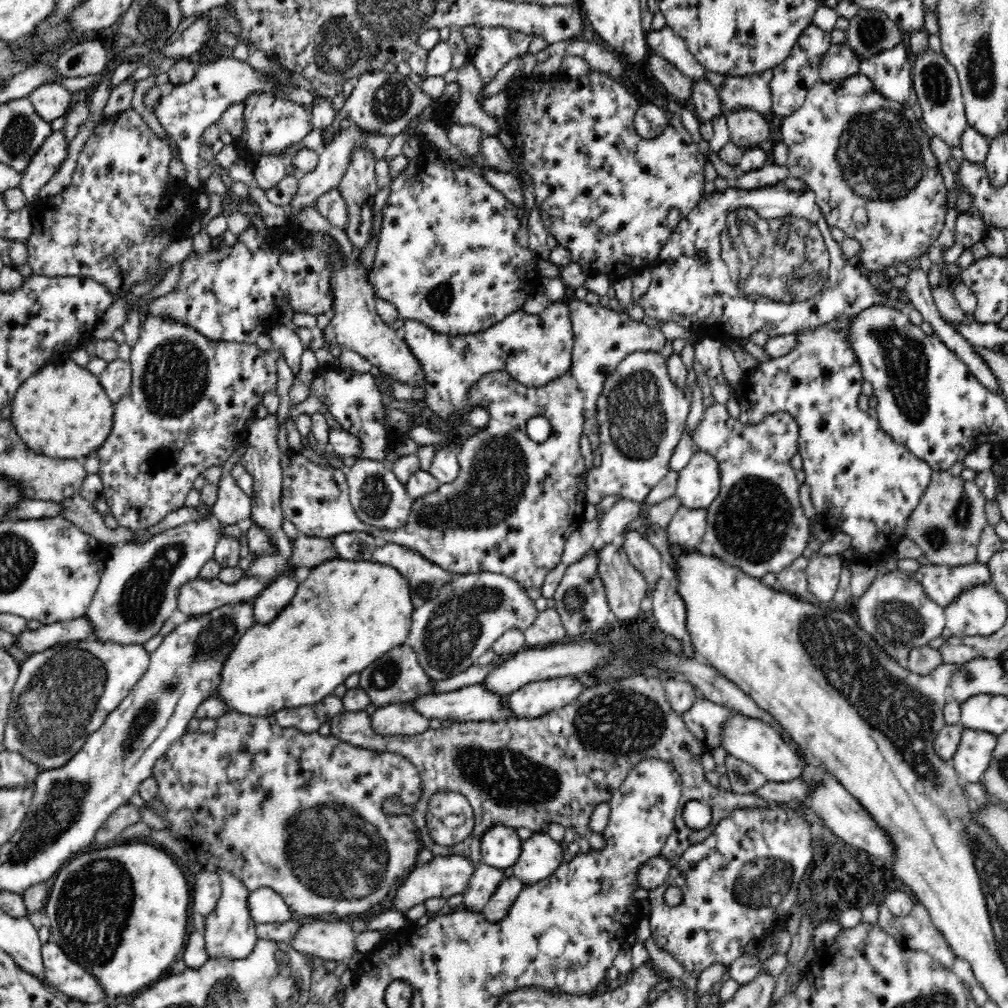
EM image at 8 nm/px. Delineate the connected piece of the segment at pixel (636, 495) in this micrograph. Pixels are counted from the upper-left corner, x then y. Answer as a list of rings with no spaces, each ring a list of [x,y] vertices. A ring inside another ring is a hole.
[[[630,352],[619,366],[604,382],[604,390],[598,400],[596,419],[600,425],[599,449],[602,460],[599,466],[587,474],[586,501],[598,504],[607,496],[620,495],[625,499],[644,503],[648,494],[671,470],[669,462],[674,448],[680,444],[685,432],[691,401],[686,398],[682,389],[678,389],[670,377],[664,357],[660,352]]]

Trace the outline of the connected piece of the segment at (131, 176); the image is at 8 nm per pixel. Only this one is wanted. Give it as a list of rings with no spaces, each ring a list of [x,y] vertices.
[[[133,108],[118,113],[114,118],[107,117],[104,122],[96,125],[79,152],[79,155],[78,165],[72,175],[70,184],[68,184],[63,191],[56,194],[56,198],[48,198],[48,200],[46,200],[46,206],[48,206],[50,210],[56,210],[56,212],[31,210],[30,206],[30,236],[24,240],[26,251],[28,251],[26,264],[30,265],[34,275],[49,277],[80,276],[92,279],[96,281],[96,283],[104,285],[114,300],[124,298],[126,294],[130,294],[131,289],[138,284],[153,283],[155,279],[159,277],[160,279],[158,282],[160,282],[168,272],[168,267],[164,267],[165,262],[162,259],[164,251],[174,239],[188,236],[187,228],[189,227],[190,221],[200,218],[200,216],[198,216],[200,210],[196,206],[195,196],[201,190],[192,188],[187,183],[178,182],[170,177],[170,162],[173,158],[173,154],[171,153],[168,143],[156,136],[154,131],[152,131],[152,129],[148,127],[148,124],[142,119],[142,116],[134,111]]]

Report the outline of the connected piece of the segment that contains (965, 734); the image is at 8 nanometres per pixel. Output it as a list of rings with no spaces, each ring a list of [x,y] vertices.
[[[962,727],[958,748],[950,758],[959,780],[963,783],[980,783],[984,770],[990,764],[994,746],[996,746],[996,735]]]

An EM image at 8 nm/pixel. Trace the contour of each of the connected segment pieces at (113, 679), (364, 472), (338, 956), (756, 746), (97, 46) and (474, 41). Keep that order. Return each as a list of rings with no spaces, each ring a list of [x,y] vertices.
[[[80,640],[56,644],[42,652],[28,654],[28,658],[19,664],[20,670],[14,688],[12,688],[12,696],[10,696],[10,704],[8,704],[8,722],[4,732],[4,750],[8,753],[22,755],[24,759],[34,763],[36,767],[40,767],[44,771],[64,766],[83,747],[88,736],[96,732],[104,724],[107,716],[120,704],[120,701],[128,696],[132,687],[138,683],[140,677],[146,672],[148,664],[150,664],[149,654],[140,644],[101,644],[92,640]]]
[[[358,458],[355,464],[345,470],[349,489],[349,500],[358,518],[370,526],[394,530],[406,524],[411,512],[411,502],[402,481],[385,462]]]
[[[317,921],[304,924],[290,944],[299,953],[348,966],[355,952],[357,933],[348,922]]]
[[[736,715],[725,722],[721,732],[723,748],[727,754],[731,754],[762,773],[768,781],[790,782],[801,776],[803,768],[808,764],[800,748],[796,749],[790,742],[786,742],[782,735],[762,719]]]
[[[95,37],[90,41],[76,43],[55,62],[56,70],[66,78],[84,78],[98,75],[106,68],[108,52],[104,43]]]
[[[466,26],[461,32],[468,44],[468,61],[477,68],[485,84],[488,84],[505,64],[528,52],[532,40],[532,35],[502,27]]]

